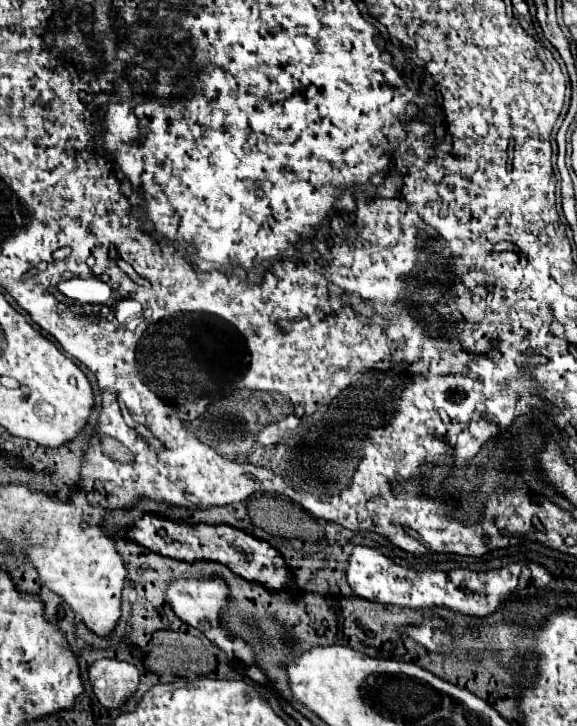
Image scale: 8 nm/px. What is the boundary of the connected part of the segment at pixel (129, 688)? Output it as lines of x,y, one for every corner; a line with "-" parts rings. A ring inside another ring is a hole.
103,658
90,664
88,680
102,706
118,708
136,692
140,672
128,662

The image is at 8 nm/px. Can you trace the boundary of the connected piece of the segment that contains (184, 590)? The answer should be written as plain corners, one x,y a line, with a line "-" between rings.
178,578
168,584
166,598
184,624
206,632
204,622
218,628
218,614
226,606
228,588
222,578

